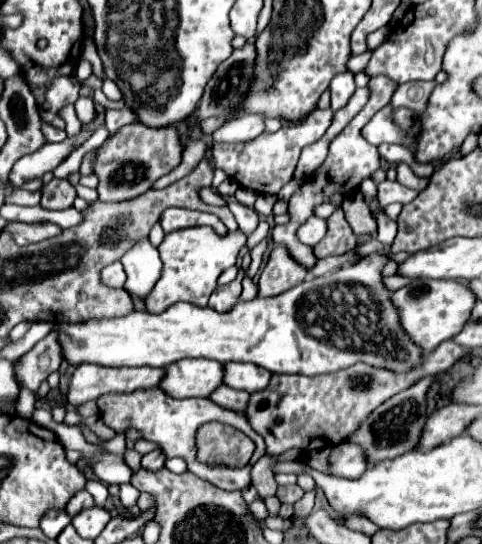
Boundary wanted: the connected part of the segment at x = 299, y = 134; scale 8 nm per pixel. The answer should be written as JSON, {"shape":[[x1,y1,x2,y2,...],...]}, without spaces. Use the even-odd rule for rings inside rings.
{"shape":[[316,109,316,111,312,111,312,115,308,115,308,119,300,119,300,123,288,123,280,131,260,135,250,143,244,143,244,145,214,143,212,153,214,153,216,167,224,169,226,175,232,177,242,187,248,187,248,189,262,193,262,195,266,195,266,193,278,195,282,185,286,185,292,179,300,151,306,145,316,143,326,133,330,123,332,123,332,111,330,109,324,109,324,111]]}

